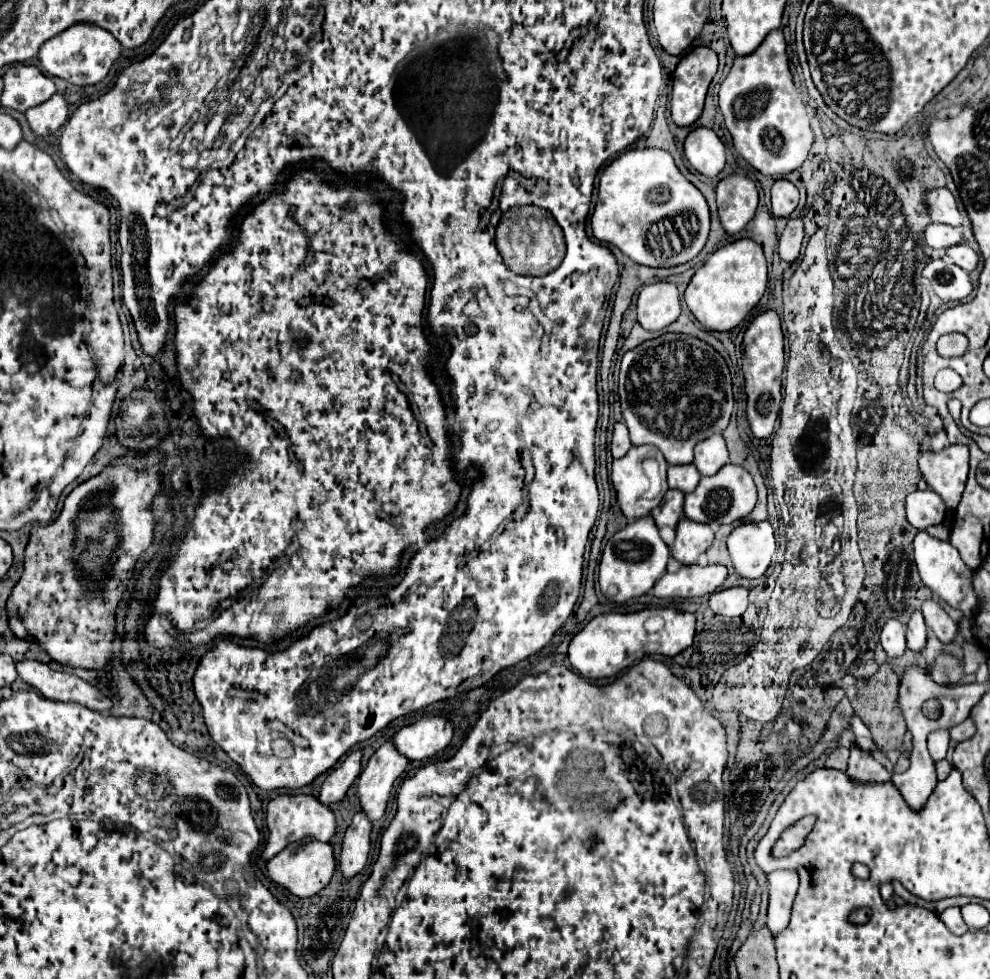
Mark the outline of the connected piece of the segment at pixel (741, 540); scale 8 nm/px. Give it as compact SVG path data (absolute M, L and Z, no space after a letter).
M770 521L742 523L728 537L728 551L740 577L756 579L768 569L778 545Z

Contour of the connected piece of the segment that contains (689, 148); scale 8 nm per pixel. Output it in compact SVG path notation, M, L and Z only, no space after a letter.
M696 127L684 141L688 163L706 177L716 177L724 169L726 153L720 137L708 127Z

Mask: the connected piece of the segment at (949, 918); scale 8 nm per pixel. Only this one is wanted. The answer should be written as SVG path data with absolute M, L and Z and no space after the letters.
M948 907L948 909L940 915L940 919L944 921L944 925L946 925L954 935L964 935L964 933L968 931L968 927L966 927L966 923L964 923L958 907Z

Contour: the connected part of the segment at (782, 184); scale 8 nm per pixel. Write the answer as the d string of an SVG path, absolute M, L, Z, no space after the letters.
M776 179L772 185L772 213L790 215L798 205L798 189L788 179Z

